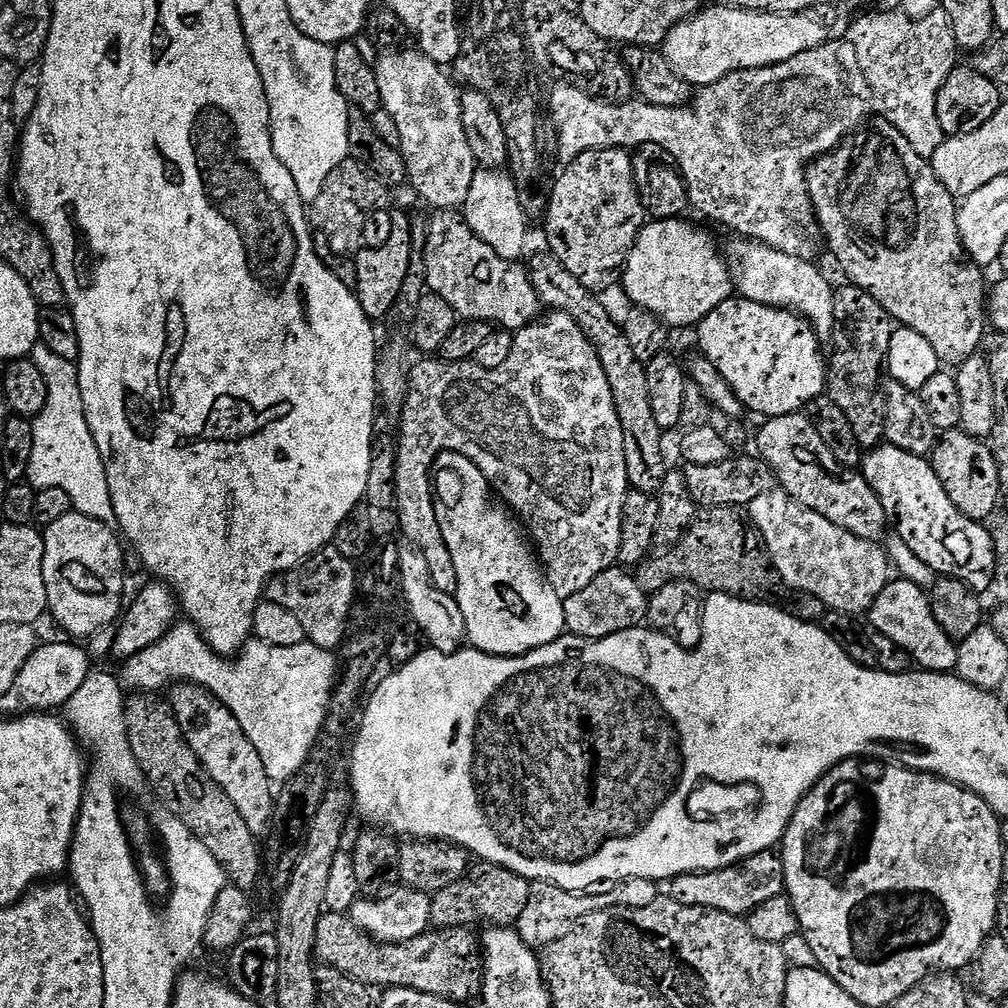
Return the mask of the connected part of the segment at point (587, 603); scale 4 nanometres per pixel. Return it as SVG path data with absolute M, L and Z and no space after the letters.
M620 566L607 568L602 574L598 574L598 578L594 578L594 582L591 582L590 586L564 600L564 621L567 631L571 635L582 636L585 640L601 640L631 628L641 627L648 614L648 597L649 593L639 585L631 571Z

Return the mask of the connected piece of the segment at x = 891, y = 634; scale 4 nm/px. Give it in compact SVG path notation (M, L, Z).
M903 578L889 581L869 608L868 622L871 627L886 635L899 648L910 653L913 661L923 671L952 672L957 669L959 645L935 620L931 597L920 585Z

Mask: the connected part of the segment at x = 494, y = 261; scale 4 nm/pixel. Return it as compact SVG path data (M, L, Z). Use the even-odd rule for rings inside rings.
M440 210L435 215L428 224L428 245L425 246L422 257L427 291L441 296L457 317L465 321L484 320L504 330L524 328L535 321L541 315L542 303L532 285L529 269L523 263L500 257L470 228L459 211Z

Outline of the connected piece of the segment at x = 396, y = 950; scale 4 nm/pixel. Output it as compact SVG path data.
M325 911L316 931L314 956L321 965L334 967L373 988L406 987L434 994L457 1004L481 995L481 947L469 927L429 930L406 942L380 945L356 927L348 914Z

